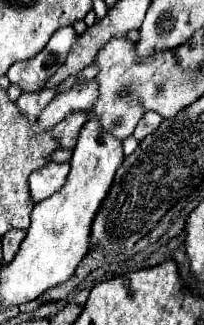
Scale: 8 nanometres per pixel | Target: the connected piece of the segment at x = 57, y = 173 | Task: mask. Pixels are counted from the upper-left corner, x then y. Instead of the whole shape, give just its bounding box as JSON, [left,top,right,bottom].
[28,161,70,203]

